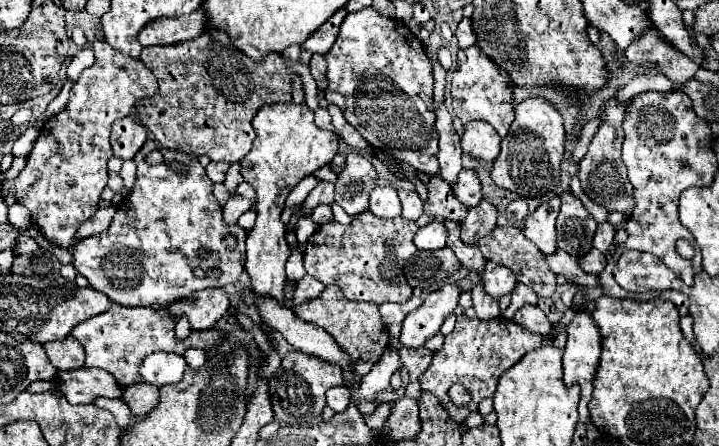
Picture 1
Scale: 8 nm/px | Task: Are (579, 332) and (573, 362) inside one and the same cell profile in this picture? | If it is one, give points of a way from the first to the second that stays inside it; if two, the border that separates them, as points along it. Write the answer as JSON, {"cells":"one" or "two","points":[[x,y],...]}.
{"cells":"one","points":[[575,349],[567,361]]}

